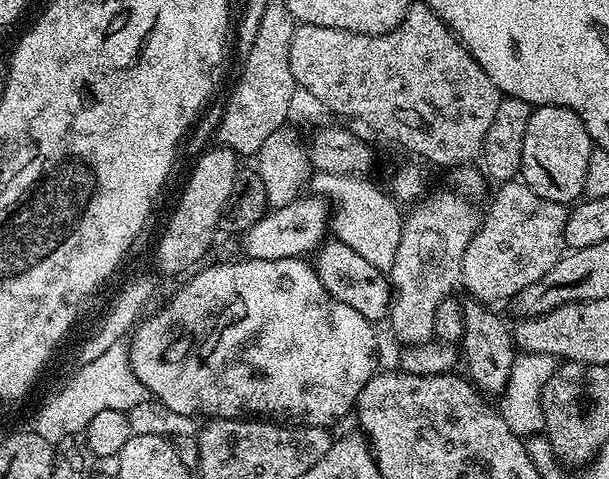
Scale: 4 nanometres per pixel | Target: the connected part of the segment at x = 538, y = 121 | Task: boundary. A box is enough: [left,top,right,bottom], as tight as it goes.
[521,105,592,205]

